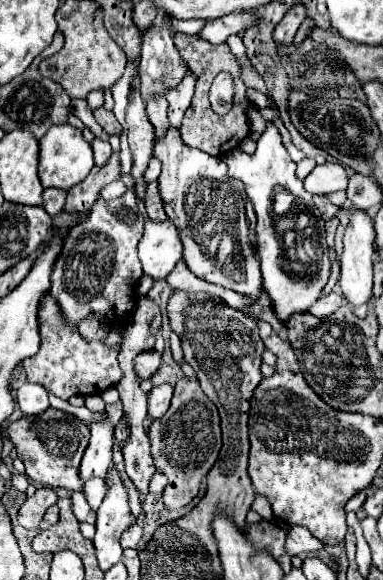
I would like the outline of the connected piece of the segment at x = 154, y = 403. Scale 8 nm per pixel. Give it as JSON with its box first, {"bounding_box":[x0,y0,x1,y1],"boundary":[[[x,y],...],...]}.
{"bounding_box":[147,383,173,419],"boundary":[[[169,383],[159,385],[159,387],[153,387],[149,391],[147,399],[149,399],[149,415],[151,415],[151,419],[161,417],[169,409],[171,397],[173,397],[173,387]]]}

